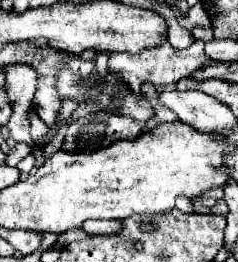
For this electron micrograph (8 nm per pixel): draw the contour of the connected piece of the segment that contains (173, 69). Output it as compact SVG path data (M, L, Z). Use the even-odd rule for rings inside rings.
M195 41L191 47L183 49L183 51L173 51L173 47L167 43L163 47L155 47L155 49L147 49L147 53L111 53L109 57L109 69L113 73L119 73L119 77L123 77L123 81L127 81L127 85L135 87L135 91L143 85L143 83L153 83L153 85L171 85L175 81L179 81L181 77L189 77L191 73L203 69L211 59L207 59L207 55L203 53L203 41Z

